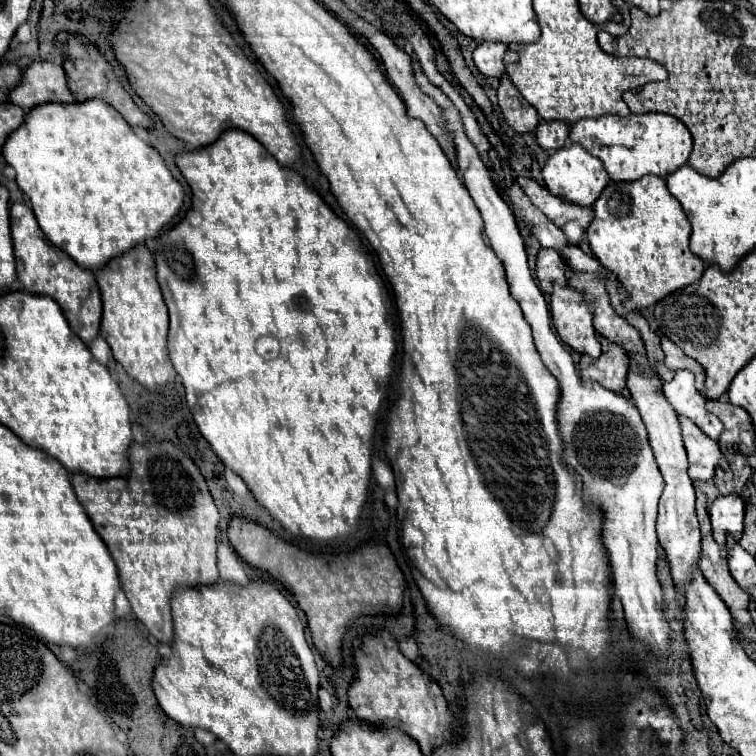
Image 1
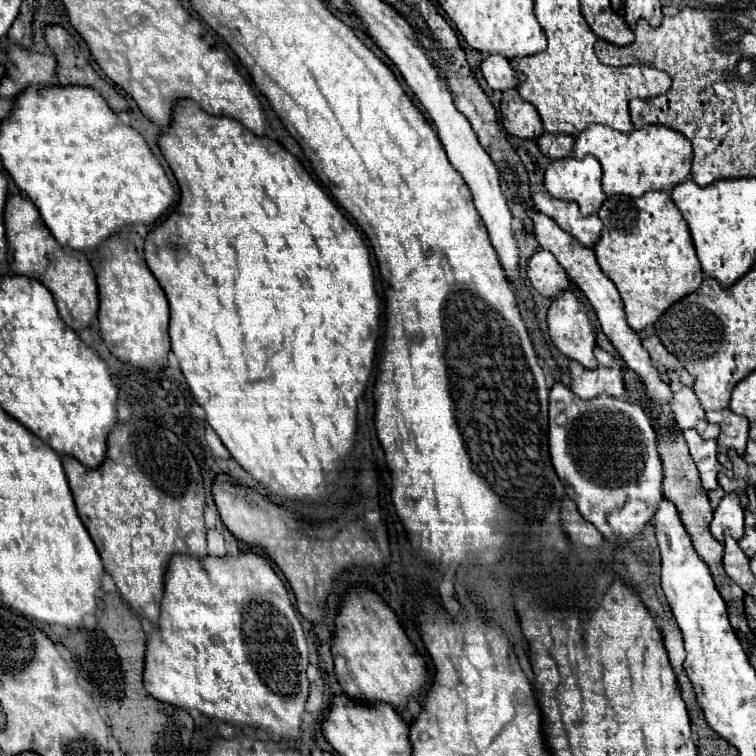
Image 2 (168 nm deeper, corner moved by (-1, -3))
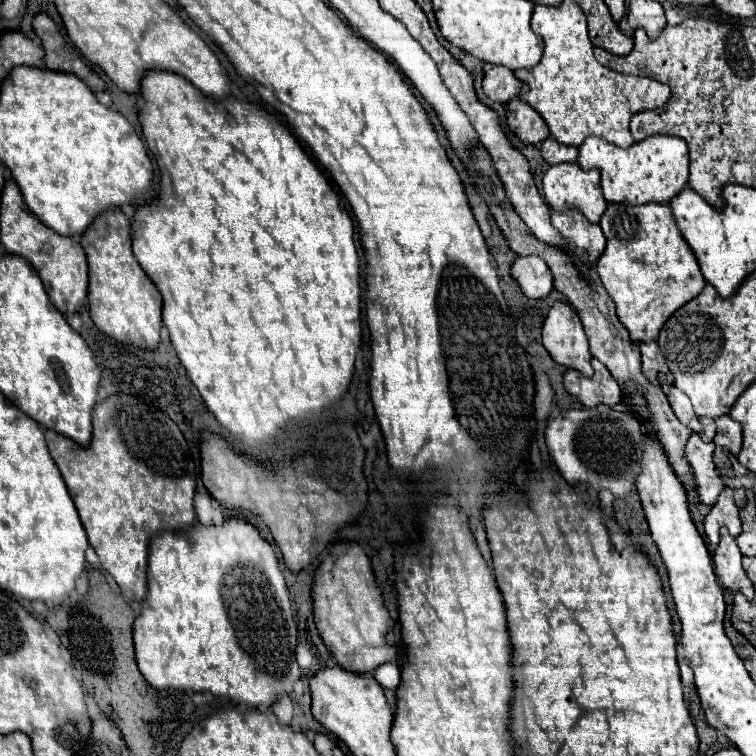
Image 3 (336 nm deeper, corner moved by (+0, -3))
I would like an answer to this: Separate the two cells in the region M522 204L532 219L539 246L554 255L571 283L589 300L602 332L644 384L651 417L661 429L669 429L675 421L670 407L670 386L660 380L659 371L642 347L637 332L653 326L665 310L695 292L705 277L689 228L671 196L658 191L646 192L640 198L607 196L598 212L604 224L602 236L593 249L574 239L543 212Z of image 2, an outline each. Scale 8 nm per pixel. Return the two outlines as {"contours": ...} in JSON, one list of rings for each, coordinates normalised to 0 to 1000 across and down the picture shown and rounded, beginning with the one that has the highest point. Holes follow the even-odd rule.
{"contours":[[[[860,253],[847,262],[824,258],[803,259],[791,287],[799,296],[794,319],[784,328],[796,360],[812,373],[824,399],[828,426],[839,439],[854,437],[901,394],[919,386],[930,373],[933,362],[923,345],[911,302],[885,257]]],[[[694,269],[690,270],[698,287],[704,290],[705,310],[709,313],[708,316],[713,325],[716,329],[724,331],[733,337],[734,344],[741,348],[743,354],[746,354],[755,374],[763,378],[763,381],[766,381],[775,392],[775,396],[779,397],[782,407],[784,407],[788,419],[791,419],[796,439],[799,439],[802,447],[807,450],[812,462],[816,463],[819,471],[821,471],[823,476],[828,480],[828,484],[831,484],[833,489],[837,489],[837,492],[841,492],[852,508],[853,519],[858,528],[861,552],[864,552],[864,556],[874,567],[885,567],[893,557],[886,538],[886,511],[881,505],[873,503],[872,491],[869,491],[868,485],[864,484],[862,478],[860,478],[857,464],[853,464],[844,442],[839,439],[839,437],[833,434],[831,426],[828,426],[820,388],[812,373],[796,360],[784,329],[772,325],[772,323],[769,323],[765,317],[759,316],[754,308],[746,306],[743,300],[738,299],[730,288],[722,286],[718,280],[713,280],[713,278],[709,276],[701,276]]]]}

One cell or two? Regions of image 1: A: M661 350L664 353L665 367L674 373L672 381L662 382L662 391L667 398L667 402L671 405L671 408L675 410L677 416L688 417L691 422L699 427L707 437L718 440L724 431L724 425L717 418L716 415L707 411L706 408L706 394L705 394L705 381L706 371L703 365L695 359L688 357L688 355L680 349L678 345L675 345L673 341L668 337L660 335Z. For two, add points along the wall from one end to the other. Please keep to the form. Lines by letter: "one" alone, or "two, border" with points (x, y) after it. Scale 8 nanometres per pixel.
A: two, border (674, 373), (682, 368), (688, 369), (693, 374), (697, 390), (705, 398)

